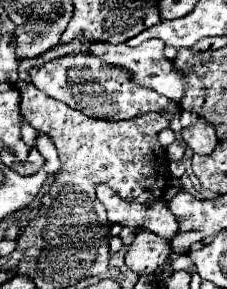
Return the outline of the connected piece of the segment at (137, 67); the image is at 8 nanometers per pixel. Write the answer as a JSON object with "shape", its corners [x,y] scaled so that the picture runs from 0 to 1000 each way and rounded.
{"shape":[[[661,135],[608,163],[564,163],[564,156],[485,156],[485,149],[405,149],[388,163],[388,183],[441,197],[458,218],[493,225],[493,232],[537,232],[546,246],[564,246],[608,294],[678,308],[687,322],[740,336],[749,349],[793,349],[802,322],[811,322],[811,266],[793,266],[793,253],[775,253],[767,218],[705,197],[727,149],[709,135]]]}

